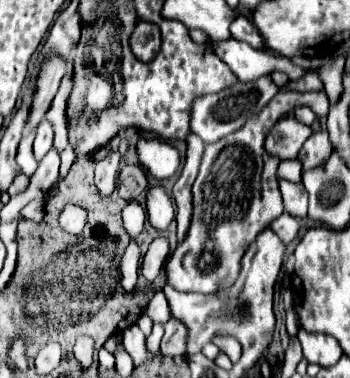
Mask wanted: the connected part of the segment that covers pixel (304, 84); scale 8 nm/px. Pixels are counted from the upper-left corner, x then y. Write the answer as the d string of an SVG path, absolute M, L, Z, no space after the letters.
M306 73L304 79L294 81L292 87L296 91L318 91L318 89L324 89L324 83L322 83L322 79L316 73Z

